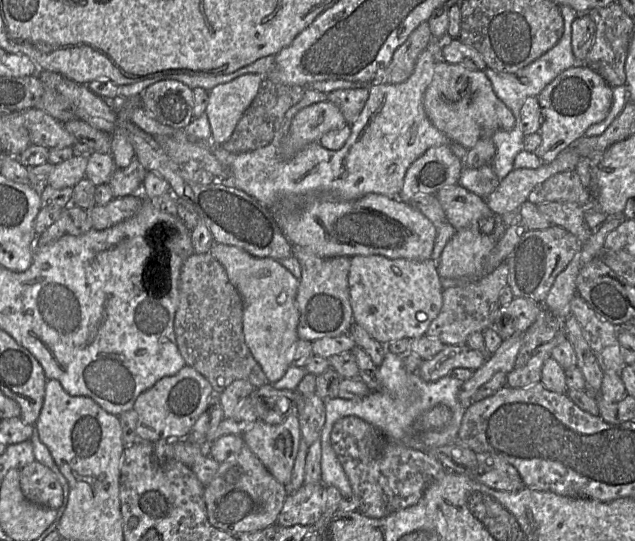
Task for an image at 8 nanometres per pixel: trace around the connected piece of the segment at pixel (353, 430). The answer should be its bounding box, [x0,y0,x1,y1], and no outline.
[330,416,447,518]

